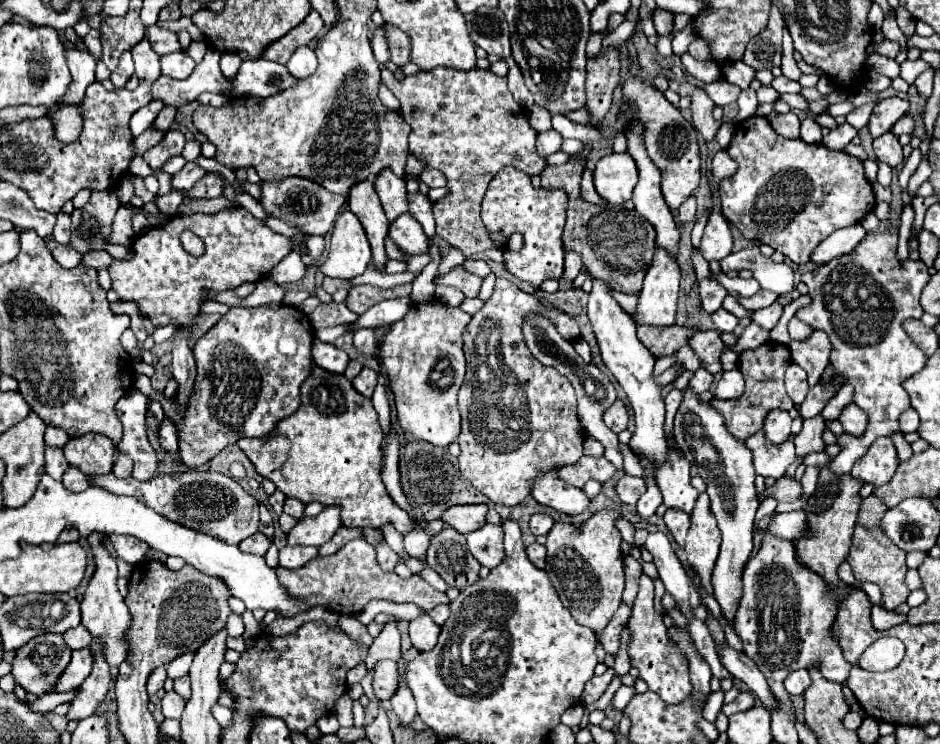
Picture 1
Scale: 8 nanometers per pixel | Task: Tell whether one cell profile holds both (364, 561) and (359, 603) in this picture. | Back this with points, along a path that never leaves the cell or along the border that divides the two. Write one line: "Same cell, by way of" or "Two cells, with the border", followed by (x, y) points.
Same cell, by way of (357, 582)

